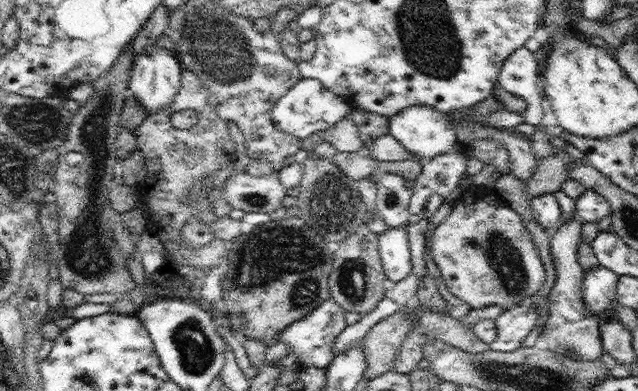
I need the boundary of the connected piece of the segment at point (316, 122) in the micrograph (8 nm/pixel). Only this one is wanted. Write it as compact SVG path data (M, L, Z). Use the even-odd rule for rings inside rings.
M301 77L297 84L275 103L271 110L271 119L279 129L303 141L313 133L335 126L343 117L349 115L349 112L349 103L343 97L323 86L323 83L317 79Z

